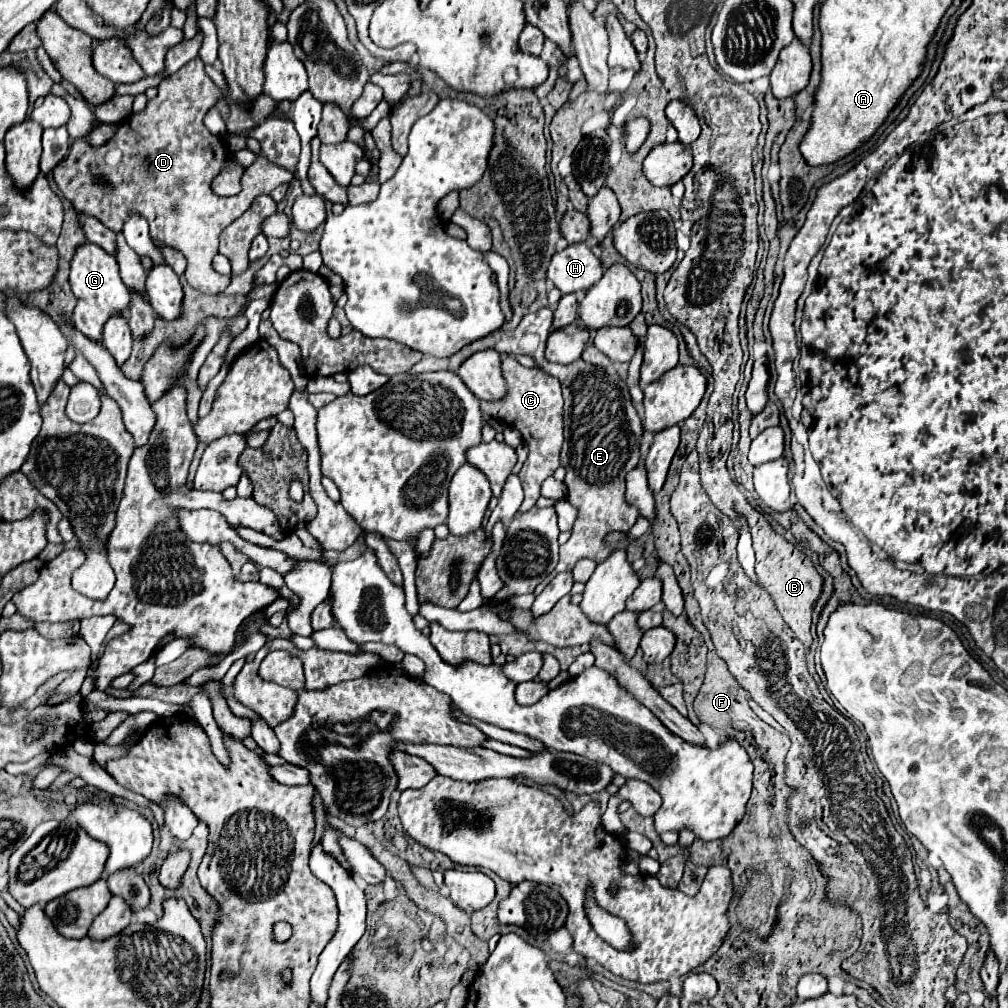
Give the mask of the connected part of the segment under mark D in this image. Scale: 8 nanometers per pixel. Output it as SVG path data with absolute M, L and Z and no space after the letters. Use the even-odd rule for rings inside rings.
M195 57L193 61L189 61L187 65L183 65L177 73L173 73L169 79L161 81L159 85L159 95L155 99L149 101L149 105L145 107L145 111L135 113L129 117L129 123L119 125L117 135L103 147L89 147L85 143L85 139L75 139L71 145L71 151L67 155L67 159L63 159L57 167L61 171L61 175L53 175L55 183L59 185L61 193L75 205L77 211L81 211L81 215L89 215L99 219L105 227L109 227L111 231L119 233L123 227L123 221L127 219L129 211L135 209L139 211L147 221L149 221L149 233L151 239L161 239L167 247L177 249L185 255L187 259L187 271L185 271L185 279L199 291L203 293L223 293L227 289L227 285L231 283L231 277L223 277L211 267L211 261L217 253L219 247L219 235L221 231L231 225L237 217L241 217L251 201L261 195L261 193L271 193L275 187L283 185L283 183L291 183L293 173L279 167L277 163L269 161L267 157L259 155L247 169L243 175L243 191L235 197L217 197L215 193L211 193L211 181L213 177L221 171L221 167L227 161L227 151L223 147L223 139L215 137L209 133L209 129L203 125L203 117L205 113L215 105L215 97L221 95L221 89L205 75L203 71L203 61L199 57ZM117 147L121 151L121 163L117 167L109 167L105 163L105 153L107 149ZM95 177L103 177L107 183L107 187L93 183Z

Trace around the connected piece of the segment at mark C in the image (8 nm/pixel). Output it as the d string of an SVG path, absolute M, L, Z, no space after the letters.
M505 355L503 359L503 377L509 385L509 397L503 401L497 401L495 405L481 405L483 417L497 417L503 423L515 427L523 443L529 447L529 457L523 463L523 469L519 473L519 479L525 489L525 499L519 507L519 513L529 511L535 501L539 499L541 483L555 473L559 463L559 451L563 445L563 397L561 397L561 383L557 377L551 377L549 373L533 367L521 367L515 357Z

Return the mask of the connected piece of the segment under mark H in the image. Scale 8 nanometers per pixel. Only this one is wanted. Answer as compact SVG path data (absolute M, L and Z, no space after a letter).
M587 243L567 245L563 251L555 253L547 271L547 279L561 293L575 293L579 289L587 291L601 279L601 275L601 261Z

